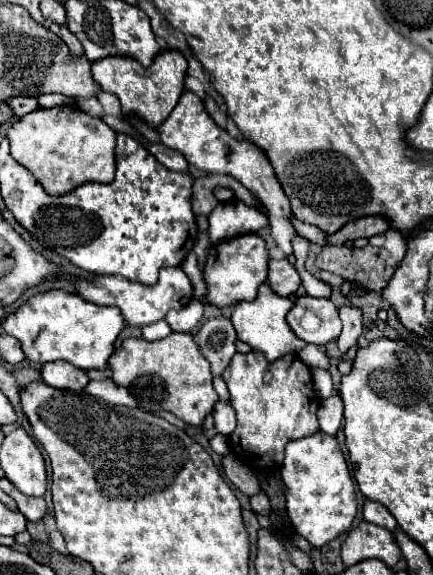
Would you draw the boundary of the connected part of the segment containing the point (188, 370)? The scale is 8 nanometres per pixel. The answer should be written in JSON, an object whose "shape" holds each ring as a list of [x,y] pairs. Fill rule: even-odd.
{"shape":[[[171,332],[163,340],[143,340],[129,338],[123,342],[121,350],[117,350],[109,360],[113,382],[125,386],[139,402],[143,410],[169,410],[185,424],[199,426],[203,418],[213,410],[215,400],[219,400],[211,380],[209,362],[199,352],[191,334]]]}

